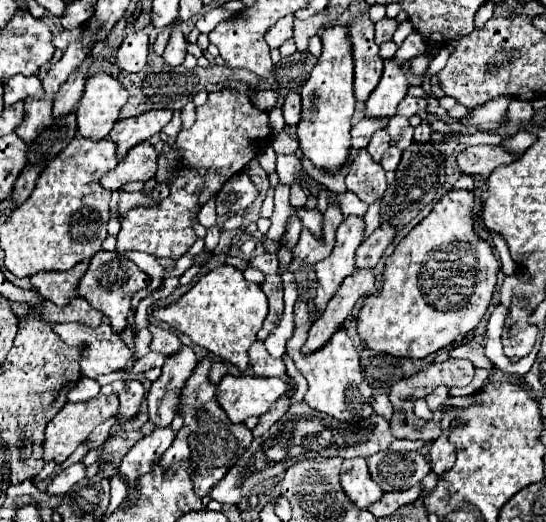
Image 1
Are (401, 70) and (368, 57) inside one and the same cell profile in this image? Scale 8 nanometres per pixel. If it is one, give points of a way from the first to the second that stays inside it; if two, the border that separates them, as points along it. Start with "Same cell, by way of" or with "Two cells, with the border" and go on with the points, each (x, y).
Two cells, with the border (366, 102), (381, 80), (384, 71), (384, 60)

